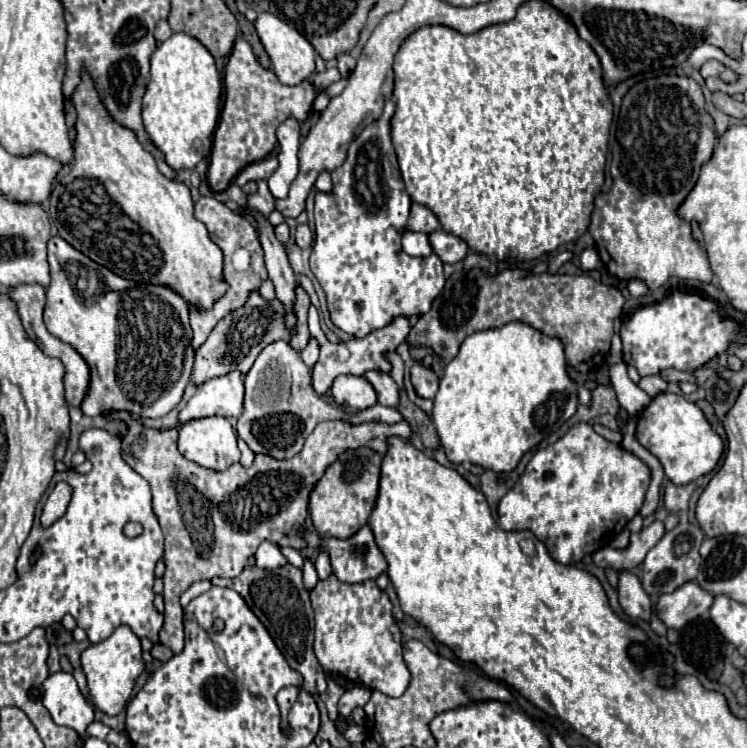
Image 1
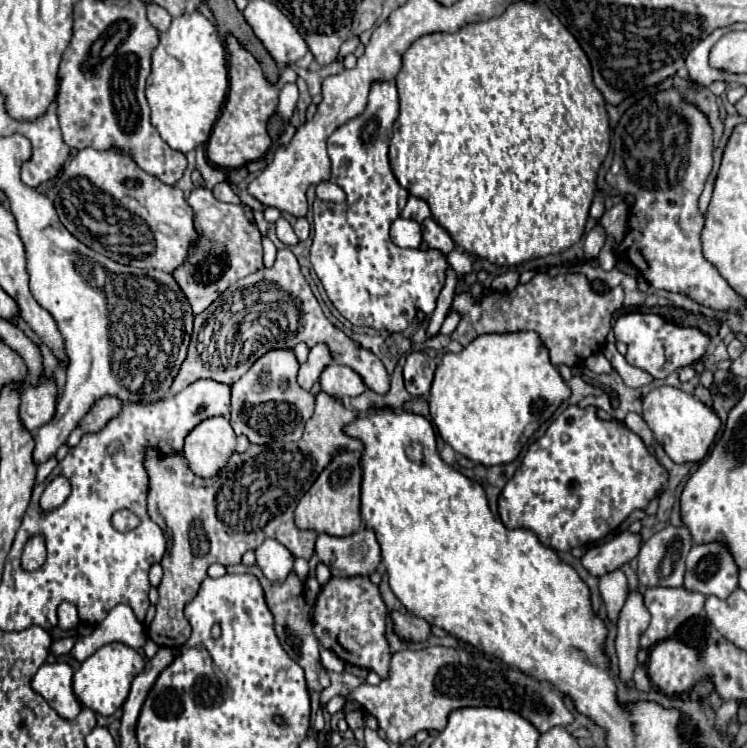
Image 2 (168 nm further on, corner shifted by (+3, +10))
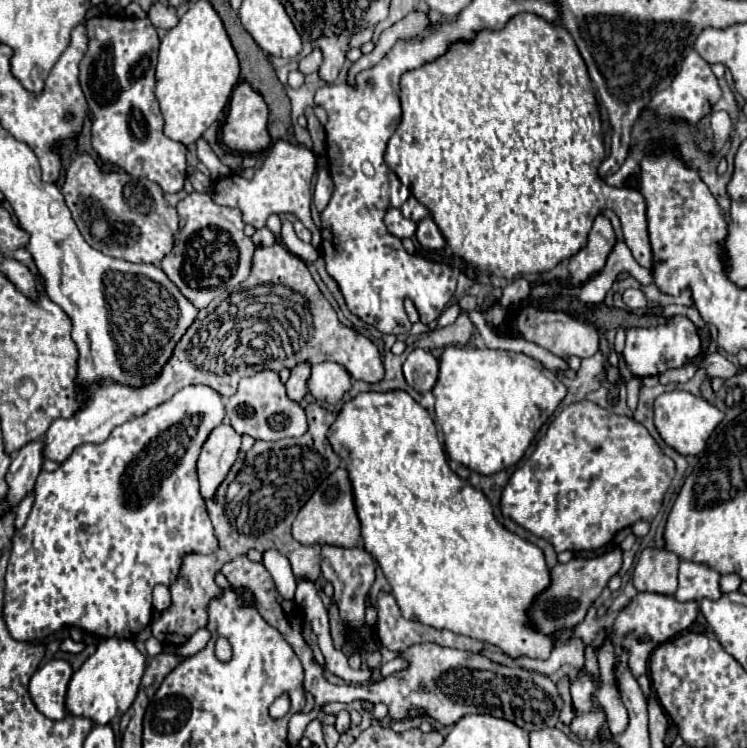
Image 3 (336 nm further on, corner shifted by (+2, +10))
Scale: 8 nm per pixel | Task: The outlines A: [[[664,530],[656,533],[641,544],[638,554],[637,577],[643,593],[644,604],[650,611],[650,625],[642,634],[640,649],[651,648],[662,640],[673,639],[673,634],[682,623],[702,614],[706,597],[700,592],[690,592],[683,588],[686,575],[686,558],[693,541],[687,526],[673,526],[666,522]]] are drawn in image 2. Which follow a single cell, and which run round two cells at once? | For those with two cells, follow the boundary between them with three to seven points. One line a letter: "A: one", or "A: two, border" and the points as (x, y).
A: two, border (682, 586), (651, 586), (644, 589)

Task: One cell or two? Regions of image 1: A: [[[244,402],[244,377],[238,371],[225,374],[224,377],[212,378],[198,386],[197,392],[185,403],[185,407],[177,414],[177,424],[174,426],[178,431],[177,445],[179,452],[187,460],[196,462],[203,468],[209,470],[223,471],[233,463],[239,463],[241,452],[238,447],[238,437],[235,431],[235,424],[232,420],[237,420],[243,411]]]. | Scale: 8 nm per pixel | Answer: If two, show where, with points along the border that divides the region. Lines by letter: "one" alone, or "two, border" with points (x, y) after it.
A: two, border (231, 420), (224, 416), (202, 417), (187, 421), (177, 430)

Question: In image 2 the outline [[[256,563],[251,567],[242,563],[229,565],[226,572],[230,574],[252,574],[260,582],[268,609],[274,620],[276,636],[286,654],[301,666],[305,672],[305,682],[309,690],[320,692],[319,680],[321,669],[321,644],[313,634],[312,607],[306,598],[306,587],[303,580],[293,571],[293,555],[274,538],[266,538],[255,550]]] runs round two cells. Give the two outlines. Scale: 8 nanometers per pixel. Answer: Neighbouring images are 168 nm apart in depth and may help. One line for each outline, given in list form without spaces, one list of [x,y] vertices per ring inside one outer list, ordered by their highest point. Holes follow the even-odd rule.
[[[266,538],[255,550],[255,565],[268,580],[282,582],[293,572],[293,555],[274,538]]]
[[[242,563],[227,566],[226,572],[230,574],[252,574],[257,578],[263,588],[265,601],[274,620],[274,630],[283,650],[305,672],[307,688],[321,693],[322,686],[318,673],[321,669],[321,644],[316,639],[316,635],[313,634],[312,607],[306,598],[306,587],[300,576],[296,574],[296,571],[293,571],[282,582],[268,580],[257,565],[247,567]]]

